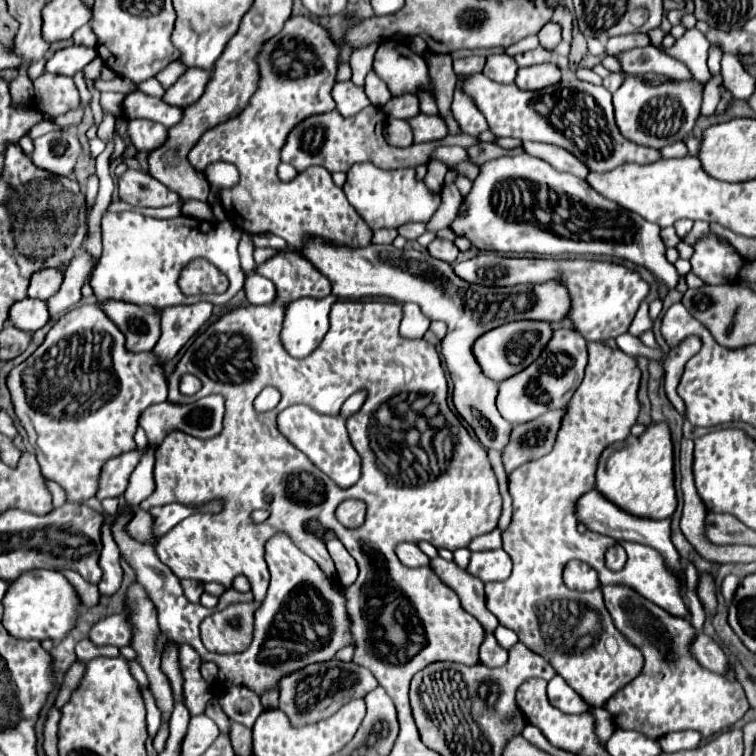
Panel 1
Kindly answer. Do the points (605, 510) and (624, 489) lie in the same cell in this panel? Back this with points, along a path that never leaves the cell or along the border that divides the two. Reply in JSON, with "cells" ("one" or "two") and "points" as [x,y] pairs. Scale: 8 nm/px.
{"cells":"two","points":[[595,488],[608,501],[612,501],[614,505],[623,509],[626,513],[630,513],[630,515],[653,520],[671,517]]}

